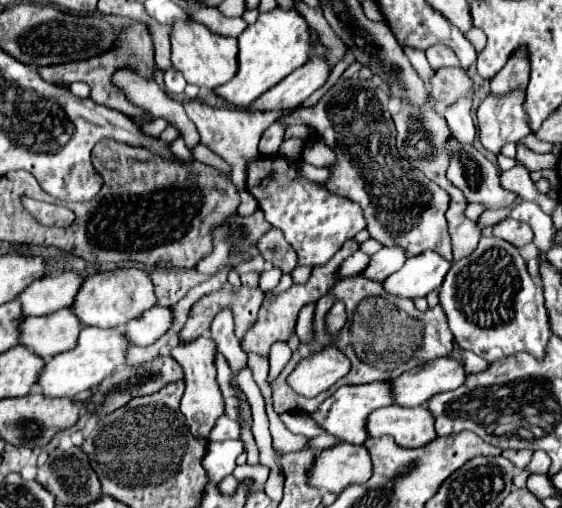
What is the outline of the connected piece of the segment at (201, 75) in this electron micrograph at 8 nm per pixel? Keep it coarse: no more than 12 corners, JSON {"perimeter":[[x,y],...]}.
{"perimeter":[[195,19],[171,23],[171,61],[213,89],[237,69],[237,39]]}

